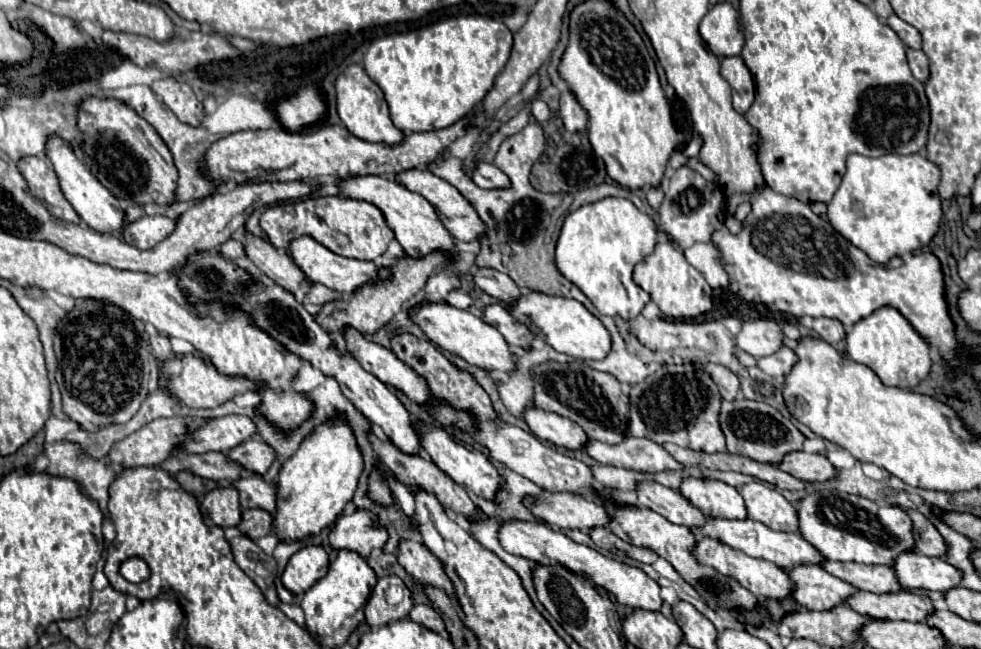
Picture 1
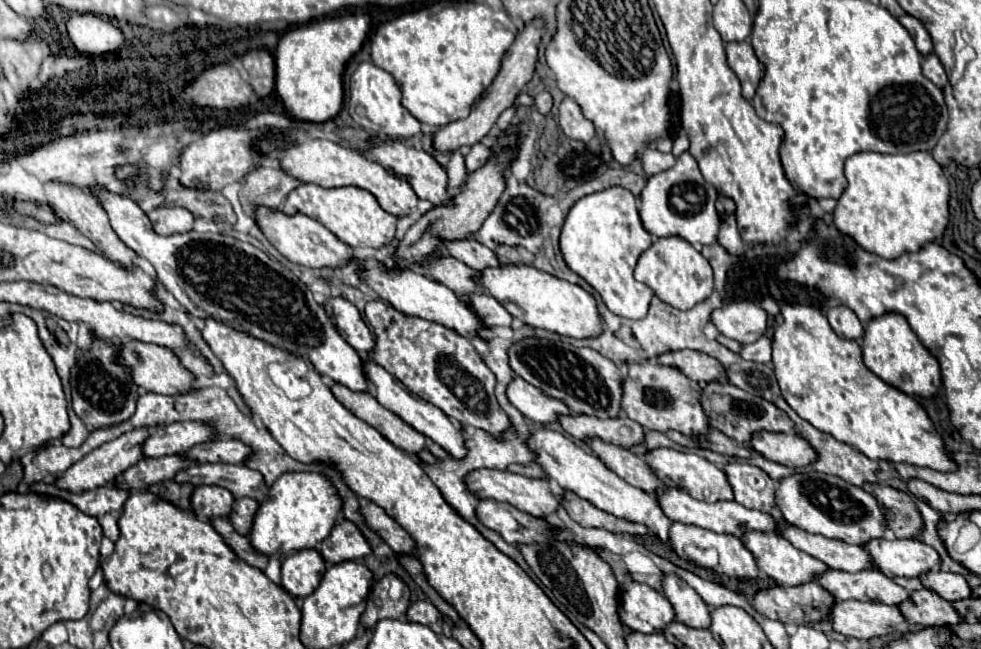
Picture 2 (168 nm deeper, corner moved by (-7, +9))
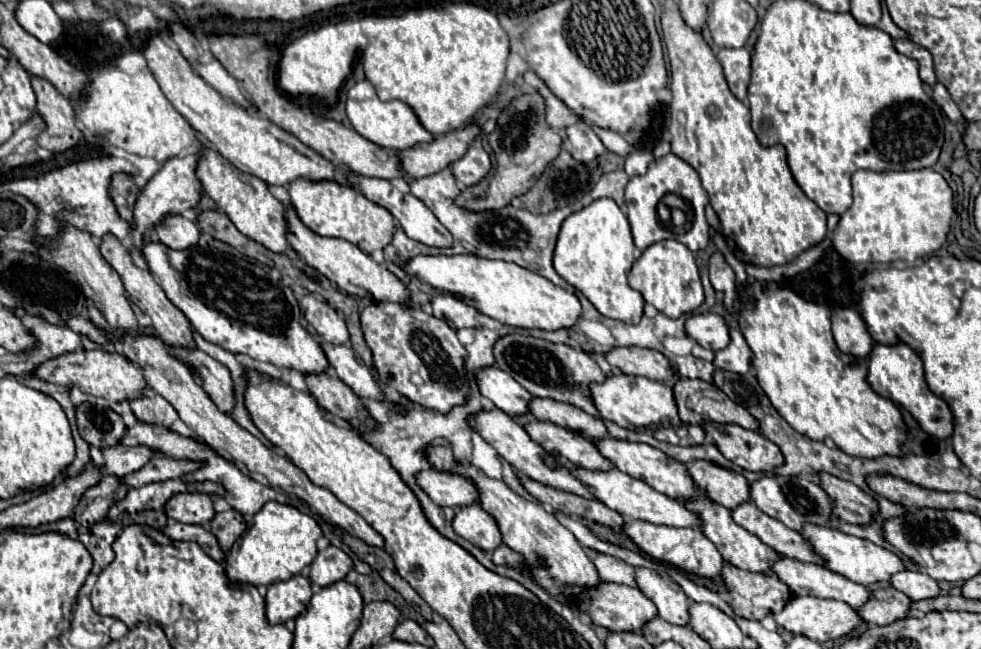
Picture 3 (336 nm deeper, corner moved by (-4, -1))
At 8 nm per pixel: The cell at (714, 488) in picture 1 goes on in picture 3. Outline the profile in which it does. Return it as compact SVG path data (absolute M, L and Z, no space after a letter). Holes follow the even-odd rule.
M602 437L602 439L590 439L596 449L614 465L618 467L622 473L628 473L636 479L642 479L644 483L648 483L650 487L654 487L656 491L672 497L672 499L696 499L696 497L704 497L692 483L686 465L674 461L672 457L664 455L660 449L650 447L646 443L632 443L632 441L622 441L622 439L612 439L612 437Z

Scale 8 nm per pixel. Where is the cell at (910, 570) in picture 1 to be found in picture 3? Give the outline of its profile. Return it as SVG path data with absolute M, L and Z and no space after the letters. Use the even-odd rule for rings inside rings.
M804 523L804 527L798 533L816 551L816 555L820 555L822 565L828 571L844 575L846 579L852 579L856 583L870 585L870 583L876 583L876 581L890 581L890 577L894 573L904 569L902 559L896 553L892 553L890 549L878 547L872 541L866 541L866 539L860 539L860 537L846 535L838 529L822 527L822 525L816 525L816 523Z

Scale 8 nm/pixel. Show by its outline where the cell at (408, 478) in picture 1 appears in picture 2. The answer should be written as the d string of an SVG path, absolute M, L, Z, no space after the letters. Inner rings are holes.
M335 385L333 395L361 421L377 429L387 441L391 441L395 447L409 451L411 455L429 453L425 437L415 431L411 425L407 425L403 419L399 419L395 413L379 405L379 401L371 393L355 393L347 389L345 385Z

